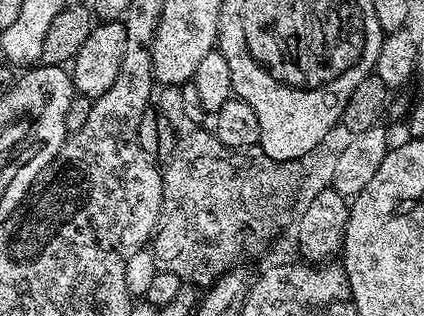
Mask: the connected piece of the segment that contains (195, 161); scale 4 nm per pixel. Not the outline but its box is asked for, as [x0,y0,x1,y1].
[152,131,302,290]

